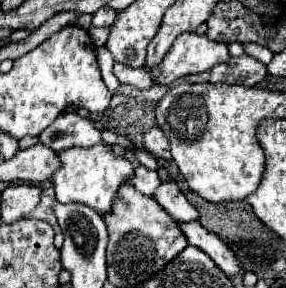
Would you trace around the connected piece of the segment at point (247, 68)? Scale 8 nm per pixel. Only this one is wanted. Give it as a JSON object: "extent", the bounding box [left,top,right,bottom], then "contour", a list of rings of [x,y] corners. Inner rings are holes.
{"extent":[210,55,266,87],"contour":[[[250,55],[242,57],[232,57],[230,63],[222,63],[212,67],[210,71],[210,83],[234,83],[234,85],[244,85],[244,87],[254,87],[258,81],[266,77],[266,65],[260,63],[258,59]]]}

